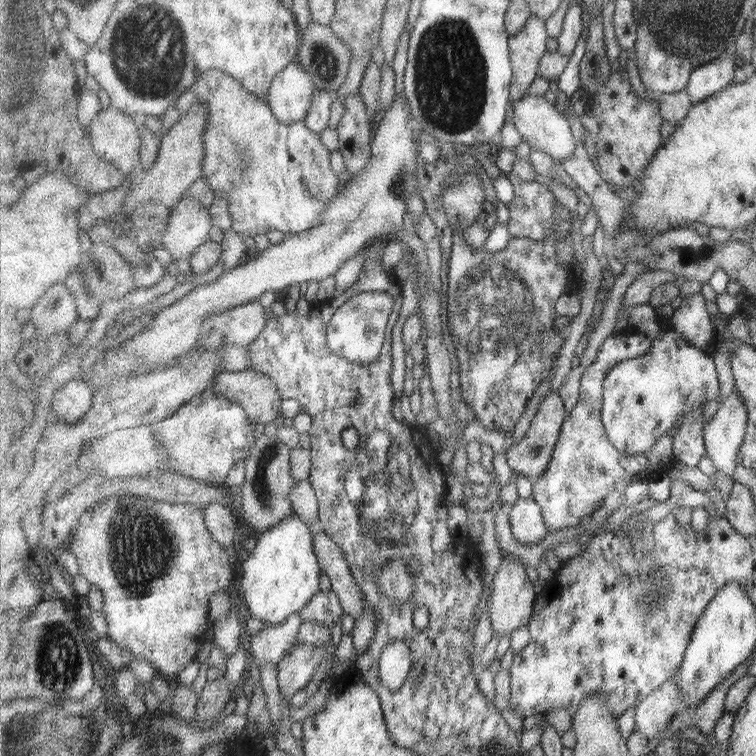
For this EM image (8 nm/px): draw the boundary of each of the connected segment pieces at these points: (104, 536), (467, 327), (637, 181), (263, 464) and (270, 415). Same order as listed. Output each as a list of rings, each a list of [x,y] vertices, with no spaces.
[[[113,496],[95,504],[82,518],[79,527],[73,532],[73,537],[67,544],[68,549],[77,558],[80,567],[78,574],[85,578],[91,585],[95,585],[104,596],[101,611],[108,622],[107,636],[117,645],[131,650],[133,659],[142,659],[151,662],[158,675],[163,676],[161,682],[170,679],[176,680],[177,675],[191,660],[196,660],[197,652],[203,642],[206,641],[209,629],[209,602],[220,591],[224,592],[233,584],[233,568],[229,562],[227,550],[214,538],[213,530],[206,526],[205,509],[197,505],[177,505],[169,502],[156,502],[146,496]]]
[[[557,204],[555,208],[555,232],[545,240],[533,240],[511,236],[509,246],[500,252],[491,252],[491,257],[473,266],[465,274],[457,270],[457,286],[449,290],[451,306],[451,334],[455,336],[455,352],[459,352],[459,381],[462,398],[475,412],[476,420],[481,420],[488,430],[513,432],[519,418],[523,416],[530,396],[539,384],[552,377],[551,367],[563,348],[565,339],[561,338],[553,324],[557,314],[556,304],[569,290],[567,266],[560,263],[556,250],[557,241],[563,235],[571,235],[574,213],[567,207]]]
[[[618,63],[613,64],[613,74],[605,90],[601,94],[587,94],[587,107],[592,104],[601,104],[602,107],[602,112],[597,116],[600,130],[594,136],[597,154],[593,162],[609,186],[614,184],[621,188],[640,188],[645,167],[663,147],[661,124],[664,119],[661,117],[660,104],[652,98],[639,98],[629,84],[627,72]]]
[[[261,435],[253,448],[253,456],[246,464],[246,482],[242,489],[242,524],[258,535],[273,529],[293,514],[292,500],[289,499],[298,481],[292,474],[292,449],[281,442],[276,435]]]
[[[247,369],[241,372],[223,370],[217,373],[208,390],[213,390],[244,406],[253,425],[277,420],[283,406],[284,398],[277,384],[255,370]]]

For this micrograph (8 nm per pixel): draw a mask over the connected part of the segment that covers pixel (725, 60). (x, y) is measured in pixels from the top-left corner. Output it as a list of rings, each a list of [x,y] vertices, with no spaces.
[[[724,54],[717,61],[695,68],[687,88],[694,105],[708,100],[713,94],[733,84],[739,63],[737,55]]]

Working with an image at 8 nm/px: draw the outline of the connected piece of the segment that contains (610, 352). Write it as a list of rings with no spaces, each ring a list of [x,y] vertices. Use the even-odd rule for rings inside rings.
[[[613,329],[599,348],[593,363],[585,371],[580,386],[579,402],[563,423],[560,440],[553,452],[547,471],[534,484],[533,497],[543,508],[543,517],[551,532],[558,530],[562,534],[567,534],[580,529],[581,525],[588,521],[591,512],[597,509],[597,505],[605,506],[604,498],[613,489],[617,489],[618,482],[622,482],[622,480],[628,482],[649,481],[659,474],[668,473],[677,464],[678,460],[674,454],[677,427],[673,427],[669,433],[665,433],[665,436],[649,452],[651,466],[647,464],[631,466],[631,464],[627,464],[628,455],[620,452],[609,441],[602,421],[603,392],[605,392],[603,384],[605,384],[608,372],[623,360],[645,356],[651,350],[651,344],[652,339],[645,334],[621,334]],[[653,460],[655,460],[655,467],[653,467]]]

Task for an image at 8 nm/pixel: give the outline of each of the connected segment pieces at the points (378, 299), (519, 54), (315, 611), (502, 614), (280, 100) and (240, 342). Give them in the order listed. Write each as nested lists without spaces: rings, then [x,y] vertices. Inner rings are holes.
[[[368,290],[349,298],[334,314],[325,332],[327,346],[331,352],[360,365],[373,364],[381,356],[382,348],[388,337],[393,306],[394,301],[387,292]]]
[[[529,18],[519,34],[510,38],[513,63],[512,102],[522,100],[537,78],[541,59],[547,53],[549,34],[545,19]]]
[[[320,591],[300,613],[305,623],[314,622],[333,627],[345,612],[335,592]]]
[[[507,554],[498,574],[494,577],[493,594],[491,594],[491,604],[489,604],[491,626],[497,632],[498,638],[504,634],[509,635],[510,632],[515,632],[517,628],[528,626],[534,611],[535,600],[537,600],[535,586],[527,576],[523,560],[520,557]]]
[[[293,62],[277,74],[266,100],[277,119],[287,125],[295,124],[308,118],[317,89],[312,74]]]
[[[259,299],[209,317],[201,329],[199,346],[210,350],[224,346],[248,347],[268,324],[267,307]]]

